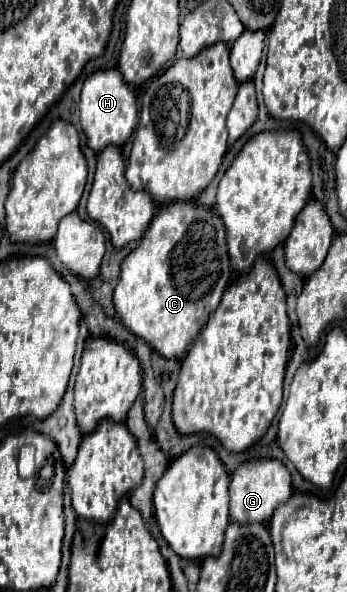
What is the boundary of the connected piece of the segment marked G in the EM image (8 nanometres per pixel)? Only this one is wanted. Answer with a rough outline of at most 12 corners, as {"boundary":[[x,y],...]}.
{"boundary":[[277,459],[237,467],[229,485],[231,521],[267,523],[293,495]]}

